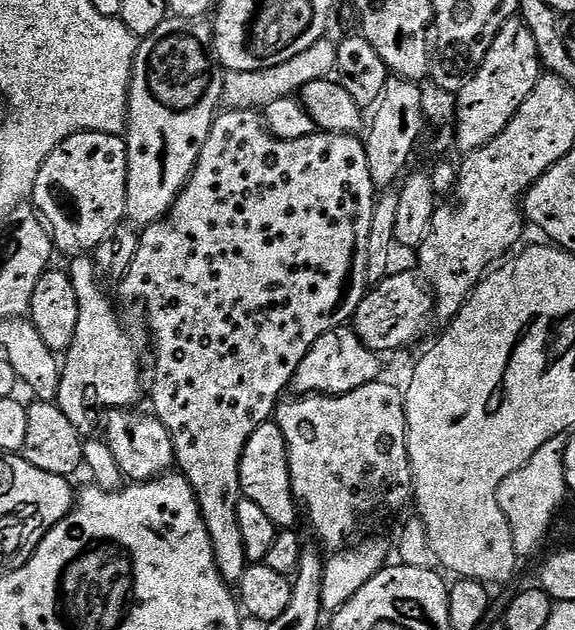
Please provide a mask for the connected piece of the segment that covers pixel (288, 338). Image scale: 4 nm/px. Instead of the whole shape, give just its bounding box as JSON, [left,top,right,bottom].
[118,108,378,584]

